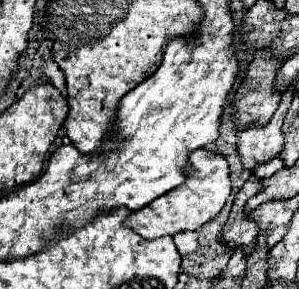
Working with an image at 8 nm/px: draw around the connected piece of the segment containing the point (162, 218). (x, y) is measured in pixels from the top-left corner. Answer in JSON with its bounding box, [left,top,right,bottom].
[124,149,230,239]

